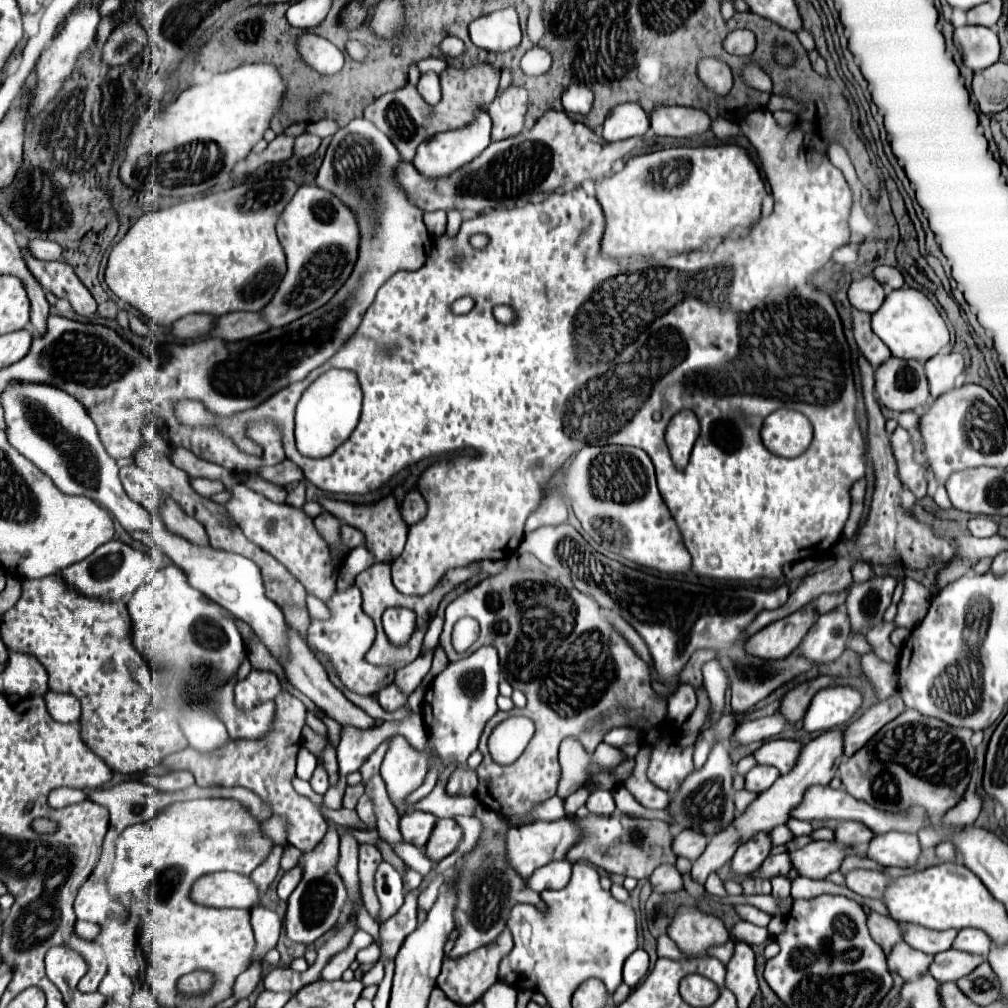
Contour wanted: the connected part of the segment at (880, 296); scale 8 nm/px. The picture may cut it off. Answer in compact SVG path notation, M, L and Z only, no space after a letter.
M864 276L860 280L854 280L848 290L850 304L860 312L876 312L884 302L884 288L874 280L874 276Z

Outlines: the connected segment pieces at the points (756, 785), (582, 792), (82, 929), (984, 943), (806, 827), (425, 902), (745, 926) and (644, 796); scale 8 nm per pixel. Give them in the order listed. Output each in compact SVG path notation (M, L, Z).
M754 766L748 774L746 774L746 790L760 794L766 788L770 788L770 784L774 784L774 780L780 776L778 768L774 766Z
M580 788L580 790L576 790L574 794L570 794L566 800L564 800L564 808L566 808L566 816L574 816L576 814L576 810L586 802L586 798L588 798L588 788Z
M80 920L76 922L74 930L76 930L76 934L78 934L80 938L84 938L84 940L94 940L96 934L100 932L98 926L94 926L94 924L90 924L90 922L80 922Z
M964 928L964 930L960 930L958 938L954 942L956 950L970 952L970 954L982 954L982 956L988 956L990 946L992 946L990 936L986 936L986 932L976 930L976 928Z
M792 818L792 820L788 822L788 828L792 830L794 836L802 836L802 834L810 834L810 832L812 832L810 822L802 822L802 820L796 820L796 818Z
M436 874L430 882L428 882L428 886L420 892L420 896L418 896L418 906L422 908L422 910L430 910L430 906L434 904L434 900L436 900L436 896L438 896L438 890L440 890L440 886L446 882L446 878L442 876L442 874Z
M739 920L733 925L730 938L734 942L746 942L746 944L754 946L754 944L762 944L768 940L768 930L762 926L756 926L752 922Z
M640 746L640 752L636 754L636 768L634 774L626 780L626 788L632 792L632 796L646 808L668 808L670 796L668 792L660 790L646 778L646 750Z

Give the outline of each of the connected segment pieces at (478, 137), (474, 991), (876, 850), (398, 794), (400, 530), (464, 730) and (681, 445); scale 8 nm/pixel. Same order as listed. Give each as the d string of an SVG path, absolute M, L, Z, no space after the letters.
M478 112L476 120L466 126L466 128L460 128L460 130L450 130L450 132L440 132L436 136L432 136L430 140L422 142L422 146L418 146L418 152L416 152L416 158L414 158L414 166L416 170L426 176L426 178L432 178L432 180L438 180L438 178L446 178L450 174L454 174L458 168L470 164L470 160L474 160L476 156L480 156L488 144L490 144L490 116L488 112Z
M506 927L494 944L482 946L458 960L444 960L442 964L442 976L438 978L438 987L450 1000L456 1004L474 1004L494 982L498 982L498 964L514 946L513 937Z
M886 832L882 836L874 836L868 844L868 858L876 860L882 866L914 866L922 848L918 844L918 836L906 832Z
M404 736L390 738L380 774L384 776L388 794L400 814L406 812L406 806L402 804L404 796L424 784L428 770L430 770L428 750L418 752L408 744Z
M392 496L376 502L374 506L358 506L358 508L354 508L352 504L334 502L334 500L328 500L328 498L322 498L320 502L340 522L344 522L348 526L356 526L366 536L366 548L374 554L376 562L380 562L380 560L392 560L392 558L396 558L396 556L402 554L404 544L406 544L406 536L408 536L408 526L402 520L400 510L398 510L398 506L396 506L396 502L394 502Z
M482 646L468 658L448 664L448 668L438 674L428 686L422 704L424 726L428 728L426 746L436 750L445 767L452 762L466 763L472 752L478 748L478 740L486 722L498 712L498 680L498 652L494 646Z
M690 410L678 412L666 428L666 444L672 454L674 464L680 470L684 470L688 464L688 458L690 458L690 452L698 438L698 432L700 432L698 420L696 420L694 412L690 412Z

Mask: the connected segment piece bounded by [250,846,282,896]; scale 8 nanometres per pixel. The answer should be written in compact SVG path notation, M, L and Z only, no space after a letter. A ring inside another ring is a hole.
M274 846L272 852L270 852L270 856L264 860L264 864L258 866L258 868L250 874L250 878L252 878L252 880L258 884L258 888L260 888L260 896L264 896L264 892L268 890L268 886L274 882L274 878L276 878L276 874L278 874L278 870L280 870L280 856L282 856L282 846Z

